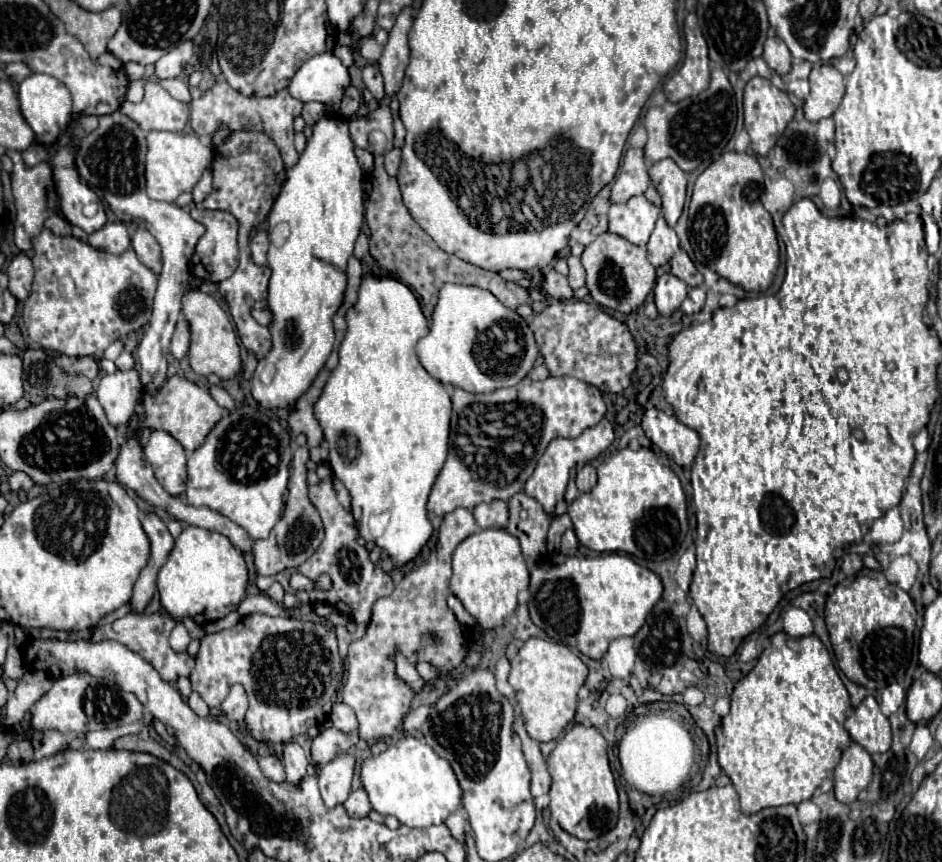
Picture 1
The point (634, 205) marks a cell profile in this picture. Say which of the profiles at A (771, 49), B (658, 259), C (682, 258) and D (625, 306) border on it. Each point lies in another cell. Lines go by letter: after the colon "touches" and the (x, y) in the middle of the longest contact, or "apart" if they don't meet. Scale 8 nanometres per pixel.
A: apart
B: touches (653, 230)
C: apart
D: touches (625, 238)

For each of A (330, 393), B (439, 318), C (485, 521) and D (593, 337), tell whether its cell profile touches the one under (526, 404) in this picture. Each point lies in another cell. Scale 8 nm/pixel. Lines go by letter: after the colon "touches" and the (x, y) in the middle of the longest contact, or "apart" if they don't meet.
A: touches (439, 470)
B: touches (490, 391)
C: touches (489, 502)
D: touches (579, 379)

